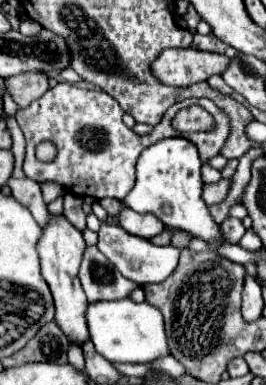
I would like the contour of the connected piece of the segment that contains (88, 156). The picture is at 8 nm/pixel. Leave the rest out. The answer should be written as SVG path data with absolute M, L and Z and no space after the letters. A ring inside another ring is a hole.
M60 82L54 88L50 88L42 98L34 100L28 108L16 112L16 120L20 124L20 130L26 138L26 160L24 160L24 172L28 178L36 182L58 182L66 190L70 190L76 196L92 196L96 200L102 198L116 198L124 200L126 194L134 186L136 176L136 160L154 142L170 136L184 136L190 140L200 154L202 164L206 164L210 158L218 156L220 150L226 144L226 138L230 134L230 118L224 116L224 112L208 98L186 98L182 102L176 102L168 108L162 122L154 126L150 134L136 134L122 122L124 110L120 104L106 94L104 90L94 88L80 88L70 82ZM192 104L202 106L208 110L216 120L216 130L212 132L176 132L170 126L170 120L180 108L188 108ZM40 142L52 142L56 146L56 158L52 162L40 162L36 158L36 146Z

